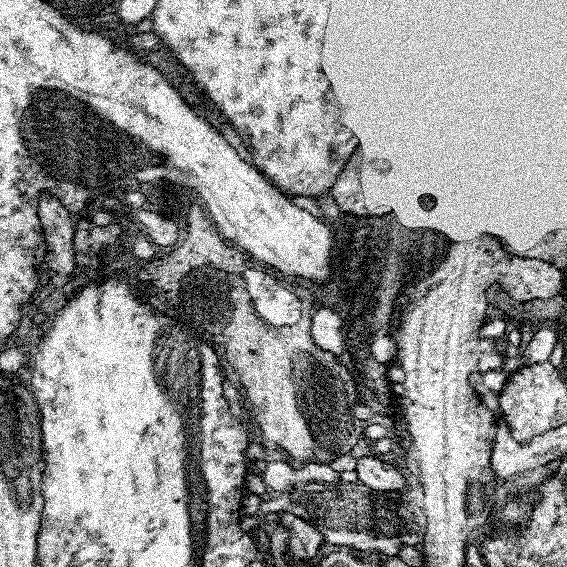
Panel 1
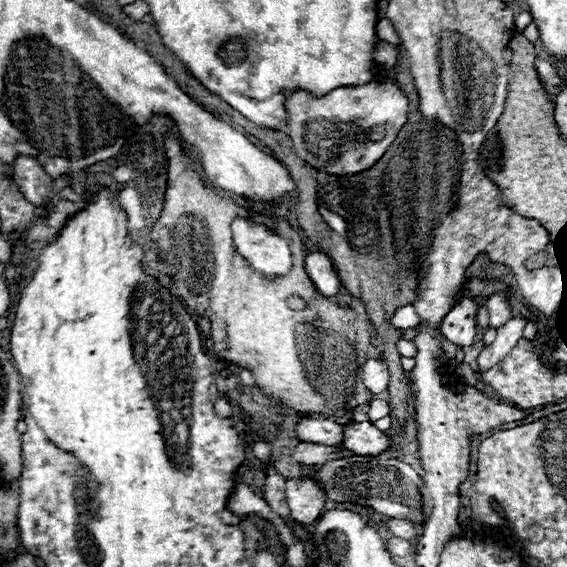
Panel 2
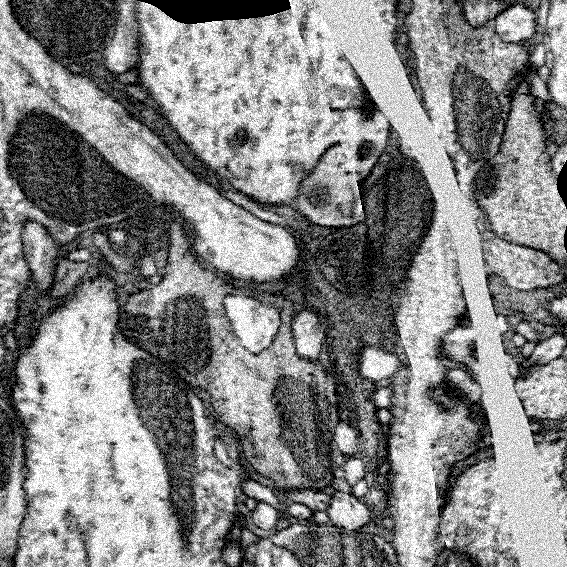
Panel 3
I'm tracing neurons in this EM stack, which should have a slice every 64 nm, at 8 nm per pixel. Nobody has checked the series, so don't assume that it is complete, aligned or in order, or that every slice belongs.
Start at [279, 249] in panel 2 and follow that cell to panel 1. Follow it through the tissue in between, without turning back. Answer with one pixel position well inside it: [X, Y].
[276, 306]

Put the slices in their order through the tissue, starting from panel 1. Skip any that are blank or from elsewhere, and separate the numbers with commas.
1, 3, 2

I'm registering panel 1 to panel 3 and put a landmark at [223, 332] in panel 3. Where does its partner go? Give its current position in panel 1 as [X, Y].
[244, 294]

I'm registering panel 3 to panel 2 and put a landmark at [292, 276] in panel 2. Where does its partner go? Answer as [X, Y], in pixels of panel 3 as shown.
[278, 332]

